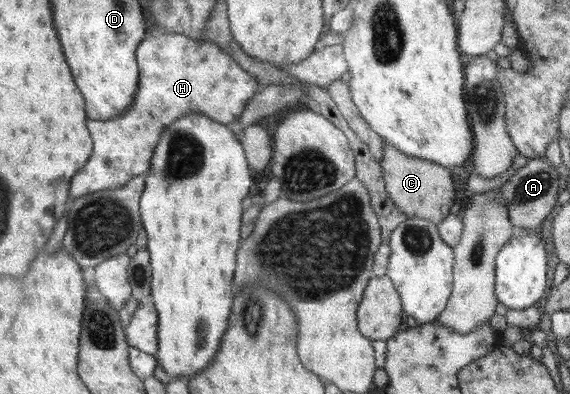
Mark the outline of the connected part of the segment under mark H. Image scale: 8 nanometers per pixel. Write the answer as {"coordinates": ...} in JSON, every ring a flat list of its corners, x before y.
{"coordinates":[[149,33,136,48,139,71,137,92,133,104,114,119,87,119,87,128,92,138,93,148,89,160,71,180,69,194,73,198,85,196,100,190,122,187,133,177,147,174,155,147,160,143,166,126,179,120,184,114,201,113,211,120,228,125,237,121,245,110,247,102,260,90,258,80,243,70,234,58,222,52,215,43,207,40,195,41,183,35]]}

